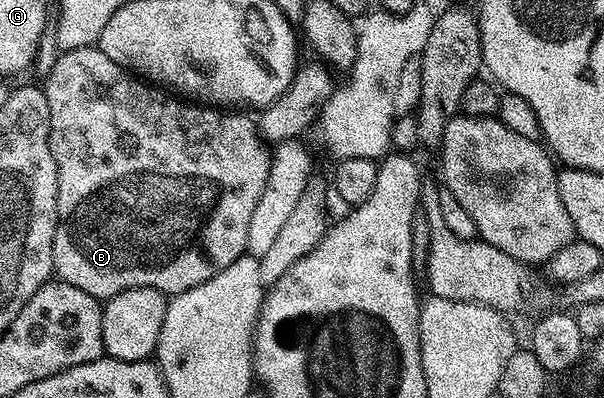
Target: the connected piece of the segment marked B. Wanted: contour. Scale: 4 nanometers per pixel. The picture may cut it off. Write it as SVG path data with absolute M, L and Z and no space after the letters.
M97 46L67 50L61 52L58 57L49 68L49 77L43 81L47 110L51 114L49 145L57 167L57 229L53 243L53 270L56 279L62 284L75 286L102 302L123 290L139 286L154 288L172 298L207 282L207 278L215 278L215 274L227 270L231 262L246 255L251 214L254 213L264 187L267 186L268 172L273 164L270 149L266 141L261 139L254 117L252 120L249 116L240 116L242 113L237 110L218 110L216 107L186 102L176 95L168 96L168 91L121 68L107 58Z

